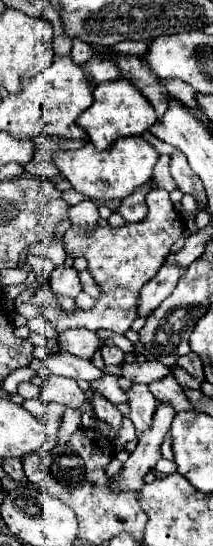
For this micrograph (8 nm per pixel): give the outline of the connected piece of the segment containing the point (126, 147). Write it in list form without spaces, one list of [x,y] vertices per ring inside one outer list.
[[[125,136],[103,152],[99,152],[91,142],[87,142],[79,150],[57,152],[53,162],[61,170],[61,174],[69,180],[73,190],[81,192],[91,200],[109,202],[109,200],[125,200],[137,186],[149,182],[157,158],[159,154],[141,136]]]

